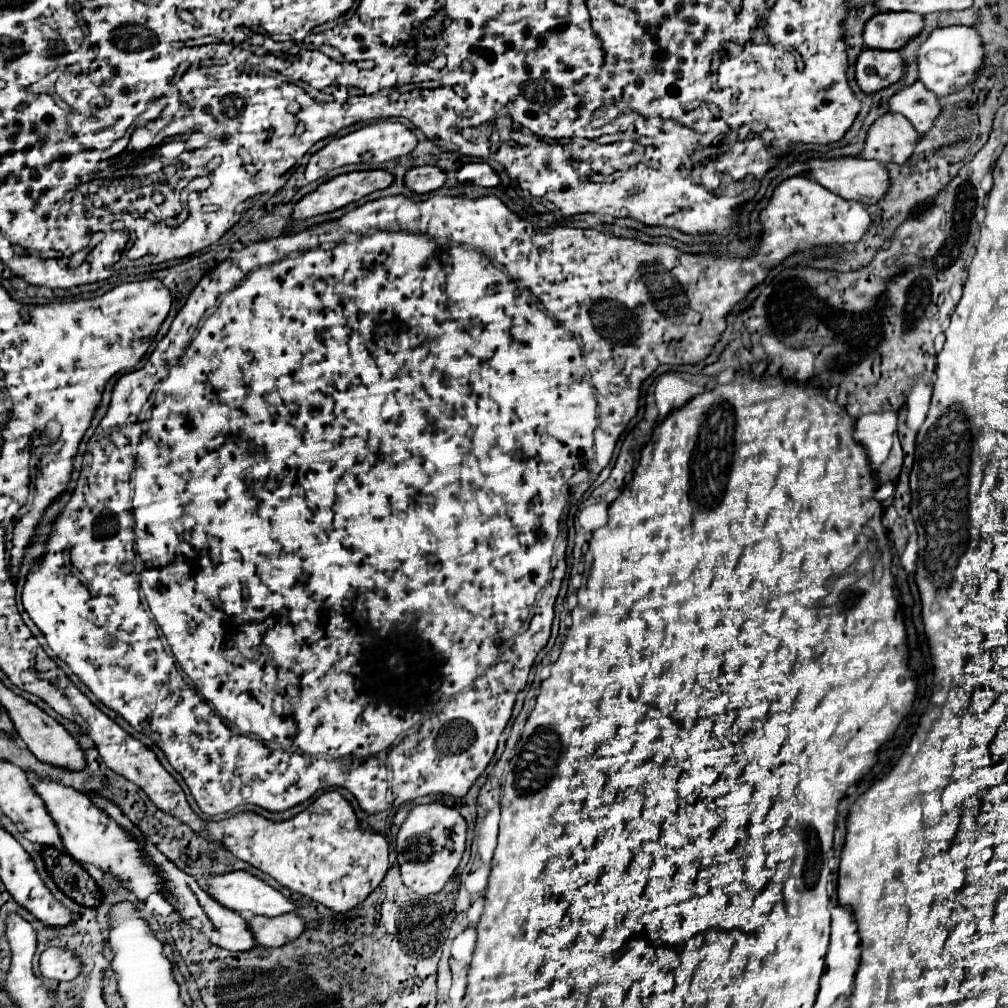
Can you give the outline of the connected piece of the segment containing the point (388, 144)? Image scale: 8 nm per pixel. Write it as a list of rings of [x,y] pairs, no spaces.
[[[401,122],[369,124],[369,126],[363,126],[355,132],[345,134],[341,138],[333,138],[327,146],[317,150],[309,158],[309,164],[305,168],[305,178],[307,178],[307,182],[315,182],[321,176],[325,176],[329,170],[345,166],[345,164],[379,164],[379,162],[387,162],[393,158],[401,158],[401,156],[409,154],[415,146],[417,146],[415,134],[407,126],[403,126]]]

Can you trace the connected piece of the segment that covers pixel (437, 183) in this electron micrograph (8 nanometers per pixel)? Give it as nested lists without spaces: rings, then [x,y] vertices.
[[[415,166],[405,174],[405,186],[417,194],[437,190],[445,184],[445,172],[437,166]]]

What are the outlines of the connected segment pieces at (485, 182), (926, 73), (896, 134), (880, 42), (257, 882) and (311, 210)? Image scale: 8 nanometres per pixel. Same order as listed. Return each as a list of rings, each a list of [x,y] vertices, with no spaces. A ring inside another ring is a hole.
[[[463,164],[457,170],[457,180],[465,186],[487,186],[493,188],[499,184],[499,176],[495,174],[495,170],[489,164]]]
[[[971,26],[935,28],[917,50],[919,80],[925,84],[925,88],[935,92],[937,96],[945,96],[951,90],[969,84],[975,78],[975,72],[981,68],[981,62],[983,62],[981,38]]]
[[[883,114],[867,130],[867,138],[861,150],[863,158],[879,162],[905,164],[913,154],[919,134],[901,114]]]
[[[879,12],[865,22],[863,44],[867,48],[897,50],[923,28],[923,16],[915,12]]]
[[[237,870],[237,872],[227,872],[221,876],[205,876],[207,880],[207,892],[209,896],[213,896],[213,900],[217,900],[221,906],[239,912],[239,914],[249,914],[249,916],[279,916],[285,912],[293,912],[295,904],[291,900],[287,900],[279,890],[271,888],[267,882],[263,882],[261,878],[245,872],[245,870]]]
[[[363,170],[363,172],[349,172],[339,174],[321,186],[317,190],[303,196],[295,208],[291,218],[293,220],[307,220],[317,214],[333,212],[337,208],[343,208],[351,202],[361,200],[363,196],[387,188],[393,182],[393,176],[385,170]]]

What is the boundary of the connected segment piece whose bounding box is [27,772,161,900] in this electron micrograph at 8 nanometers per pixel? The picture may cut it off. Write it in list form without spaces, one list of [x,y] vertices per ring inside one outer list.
[[[29,772],[27,776],[33,790],[41,796],[47,812],[57,824],[65,850],[77,862],[93,864],[105,872],[111,872],[117,880],[125,880],[125,886],[133,890],[139,900],[147,900],[151,892],[159,892],[161,888],[159,874],[153,868],[153,864],[147,864],[147,860],[141,858],[141,848],[137,848],[137,842],[119,824],[115,824],[103,810],[93,806],[93,802],[83,792],[77,792],[49,776],[33,776]]]

